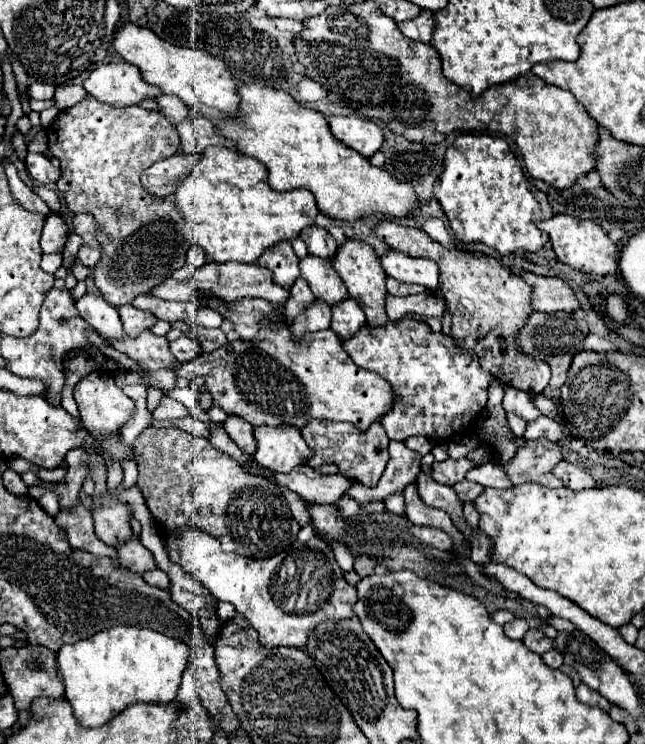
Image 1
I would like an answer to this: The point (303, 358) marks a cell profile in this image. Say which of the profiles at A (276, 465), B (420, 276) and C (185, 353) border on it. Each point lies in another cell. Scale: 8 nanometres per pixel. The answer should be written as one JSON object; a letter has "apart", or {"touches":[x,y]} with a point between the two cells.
{"A":{"touches":[279,425]},"B":"apart","C":{"touches":[192,360]}}

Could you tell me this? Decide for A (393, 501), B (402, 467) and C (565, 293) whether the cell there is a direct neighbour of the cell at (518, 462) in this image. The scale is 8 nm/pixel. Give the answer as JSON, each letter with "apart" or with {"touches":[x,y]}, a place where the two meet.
{"A":"apart","B":"apart","C":"apart"}

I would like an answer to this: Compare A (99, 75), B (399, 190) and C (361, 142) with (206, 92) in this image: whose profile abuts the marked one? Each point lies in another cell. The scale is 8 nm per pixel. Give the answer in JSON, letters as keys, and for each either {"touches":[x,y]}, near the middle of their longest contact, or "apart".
{"A":{"touches":[142,76]},"B":{"touches":[238,104]},"C":"apart"}

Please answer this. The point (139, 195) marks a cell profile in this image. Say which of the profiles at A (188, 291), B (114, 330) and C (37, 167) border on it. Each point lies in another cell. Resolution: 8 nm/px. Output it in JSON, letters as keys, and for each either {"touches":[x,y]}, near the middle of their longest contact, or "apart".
{"A":{"touches":[159,283]},"B":{"touches":[106,300]},"C":{"touches":[60,174]}}

